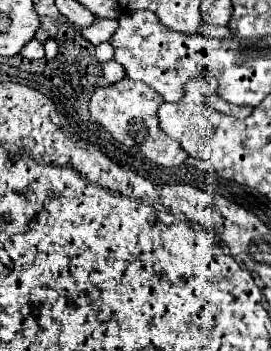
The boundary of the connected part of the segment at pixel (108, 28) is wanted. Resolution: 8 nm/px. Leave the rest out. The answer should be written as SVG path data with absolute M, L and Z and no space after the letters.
M95 19L95 23L91 27L85 27L81 31L81 35L91 41L93 45L99 45L103 41L109 41L109 37L115 33L117 29L117 21L115 19Z

